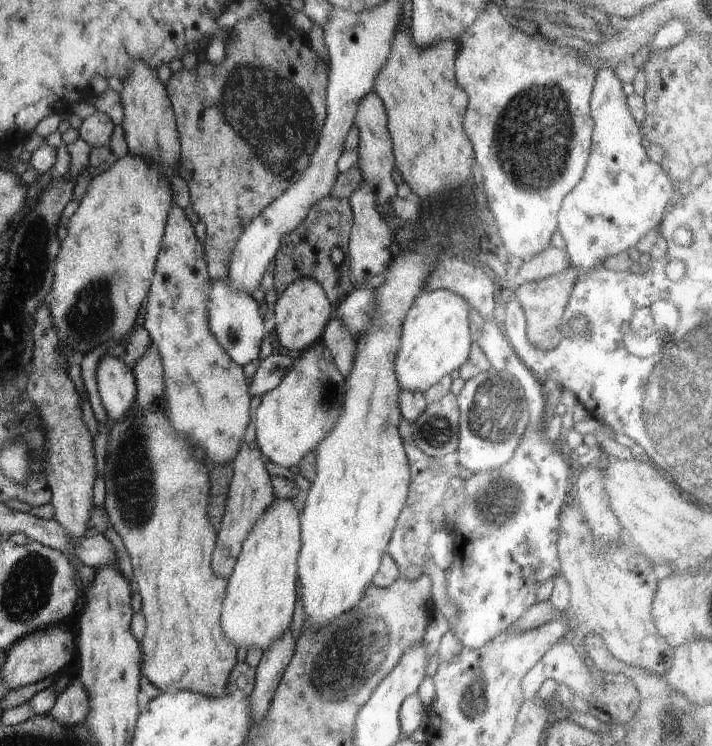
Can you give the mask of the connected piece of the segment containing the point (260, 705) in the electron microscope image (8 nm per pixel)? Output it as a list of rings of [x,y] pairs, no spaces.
[[[290,628],[275,639],[263,652],[256,670],[256,686],[251,693],[251,710],[254,716],[267,714],[274,692],[295,652],[296,634]]]

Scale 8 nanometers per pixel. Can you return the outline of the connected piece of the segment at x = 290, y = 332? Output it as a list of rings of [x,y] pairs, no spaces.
[[[301,277],[300,279],[293,281],[278,295],[278,299],[271,305],[270,315],[274,318],[275,331],[278,335],[280,345],[286,348],[291,355],[297,355],[312,348],[312,346],[321,339],[324,330],[326,329],[326,324],[330,321],[330,318],[334,313],[334,308],[329,304],[322,286],[311,277]]]

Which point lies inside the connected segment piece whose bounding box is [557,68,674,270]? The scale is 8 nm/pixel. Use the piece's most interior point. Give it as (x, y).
(622, 195)

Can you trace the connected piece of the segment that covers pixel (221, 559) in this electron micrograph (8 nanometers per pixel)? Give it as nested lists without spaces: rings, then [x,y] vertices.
[[[246,443],[240,446],[238,455],[232,462],[233,478],[229,485],[225,512],[218,522],[217,536],[213,554],[211,555],[212,572],[216,575],[229,576],[233,572],[234,564],[241,554],[242,542],[254,527],[258,518],[270,507],[275,500],[271,486],[272,472],[265,458],[262,457],[256,443]]]

